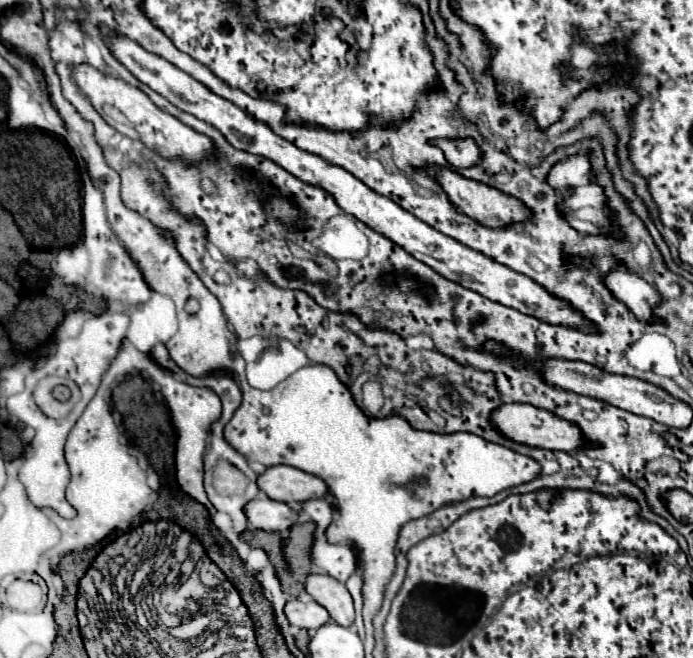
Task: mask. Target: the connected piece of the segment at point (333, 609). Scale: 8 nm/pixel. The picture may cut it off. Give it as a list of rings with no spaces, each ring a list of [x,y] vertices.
[[[311,573],[305,579],[305,591],[321,605],[327,609],[331,621],[349,627],[353,625],[353,599],[347,591],[347,587],[343,583],[339,583],[337,579],[329,577],[329,575],[317,575]]]

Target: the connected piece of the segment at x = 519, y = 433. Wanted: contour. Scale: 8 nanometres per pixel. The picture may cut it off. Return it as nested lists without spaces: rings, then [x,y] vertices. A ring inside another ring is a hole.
[[[503,403],[501,407],[497,407],[497,411],[493,411],[493,415],[489,419],[493,419],[493,427],[497,427],[497,431],[501,431],[501,435],[505,435],[507,439],[513,439],[515,443],[521,443],[521,445],[529,445],[529,447],[537,447],[537,449],[551,449],[551,451],[565,451],[565,453],[573,453],[573,451],[585,447],[577,425],[573,425],[565,419],[559,419],[559,417],[551,415],[549,411],[537,409],[533,405]]]

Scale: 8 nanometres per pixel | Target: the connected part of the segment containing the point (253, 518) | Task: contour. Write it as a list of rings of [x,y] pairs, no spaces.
[[[260,491],[255,499],[245,503],[245,517],[253,531],[261,529],[271,533],[287,533],[297,519],[297,511],[281,501],[265,497],[265,493]]]

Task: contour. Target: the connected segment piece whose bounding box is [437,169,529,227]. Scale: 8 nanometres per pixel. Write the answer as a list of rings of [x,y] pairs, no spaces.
[[[441,169],[437,173],[437,181],[443,185],[445,193],[449,195],[449,201],[457,205],[457,209],[469,217],[473,217],[475,221],[483,223],[483,225],[489,225],[489,227],[503,227],[503,225],[509,225],[509,223],[517,223],[517,221],[525,221],[529,217],[529,211],[523,207],[523,203],[519,203],[517,199],[509,197],[509,195],[503,195],[499,193],[497,189],[491,189],[483,183],[477,183],[477,181],[471,181],[471,179],[465,179],[449,169]]]

